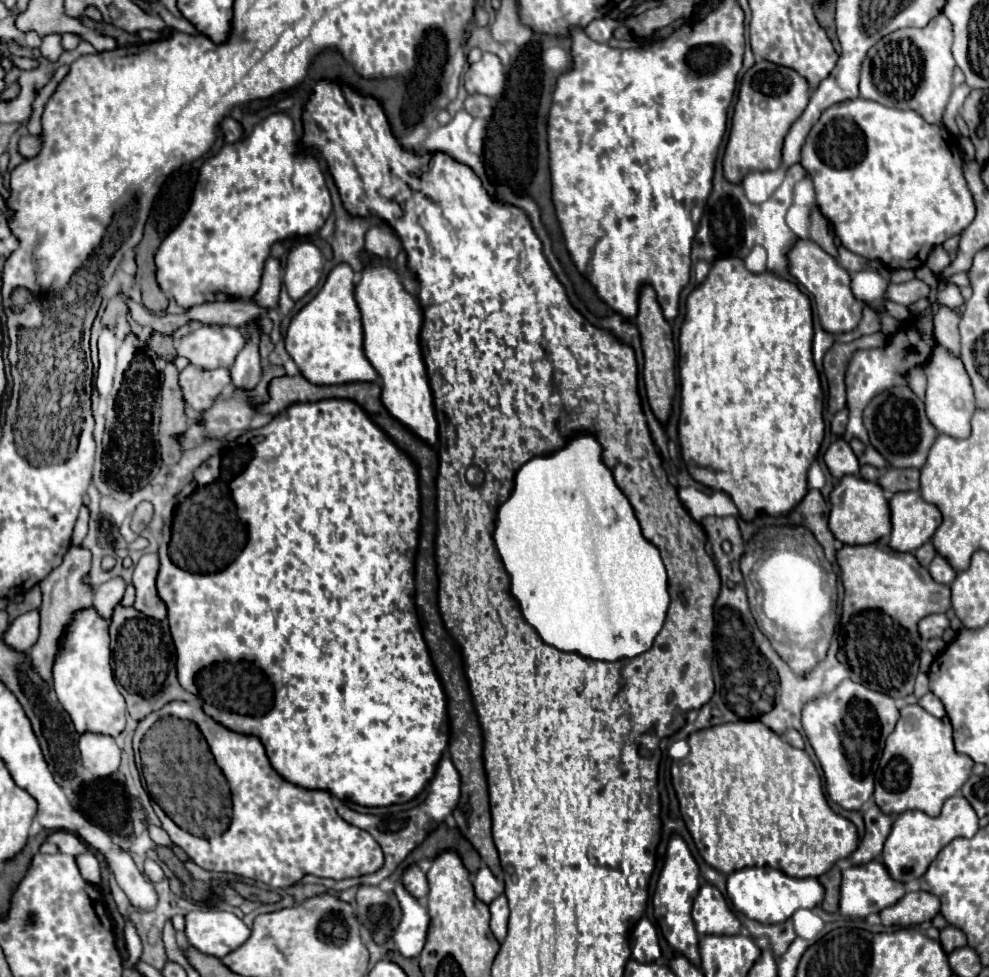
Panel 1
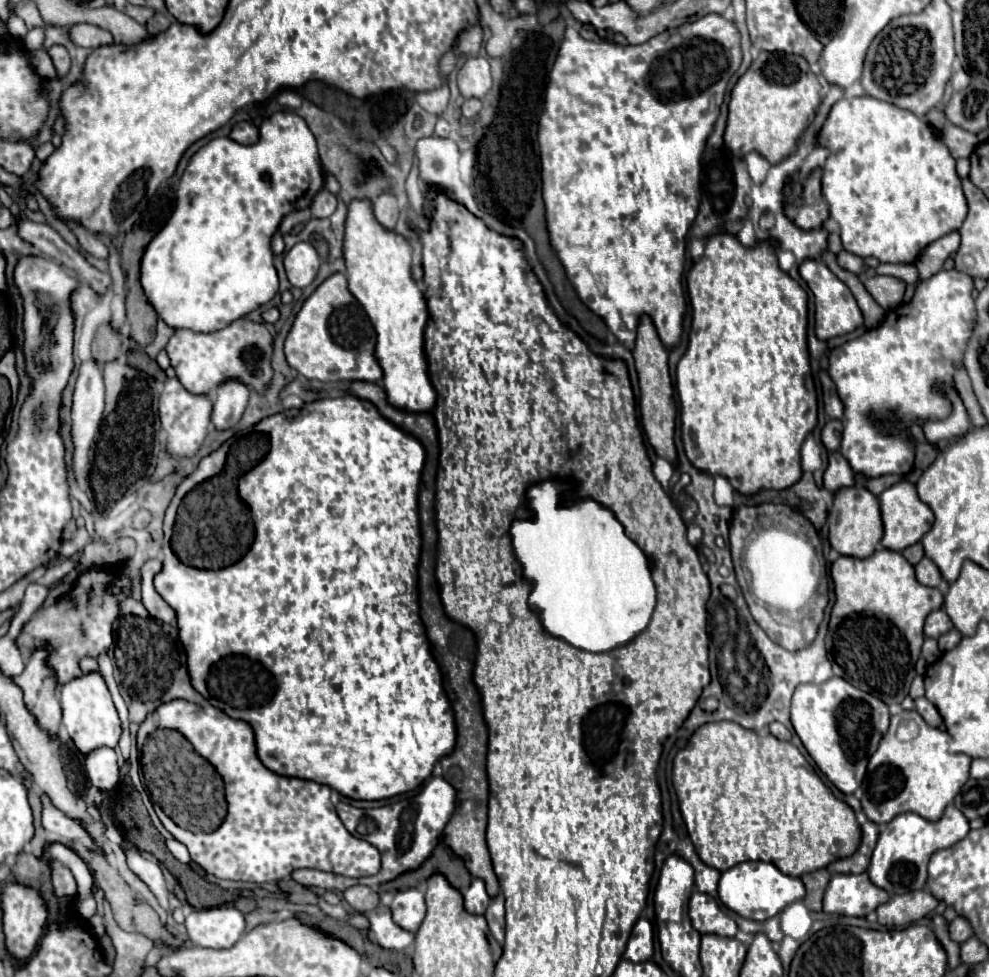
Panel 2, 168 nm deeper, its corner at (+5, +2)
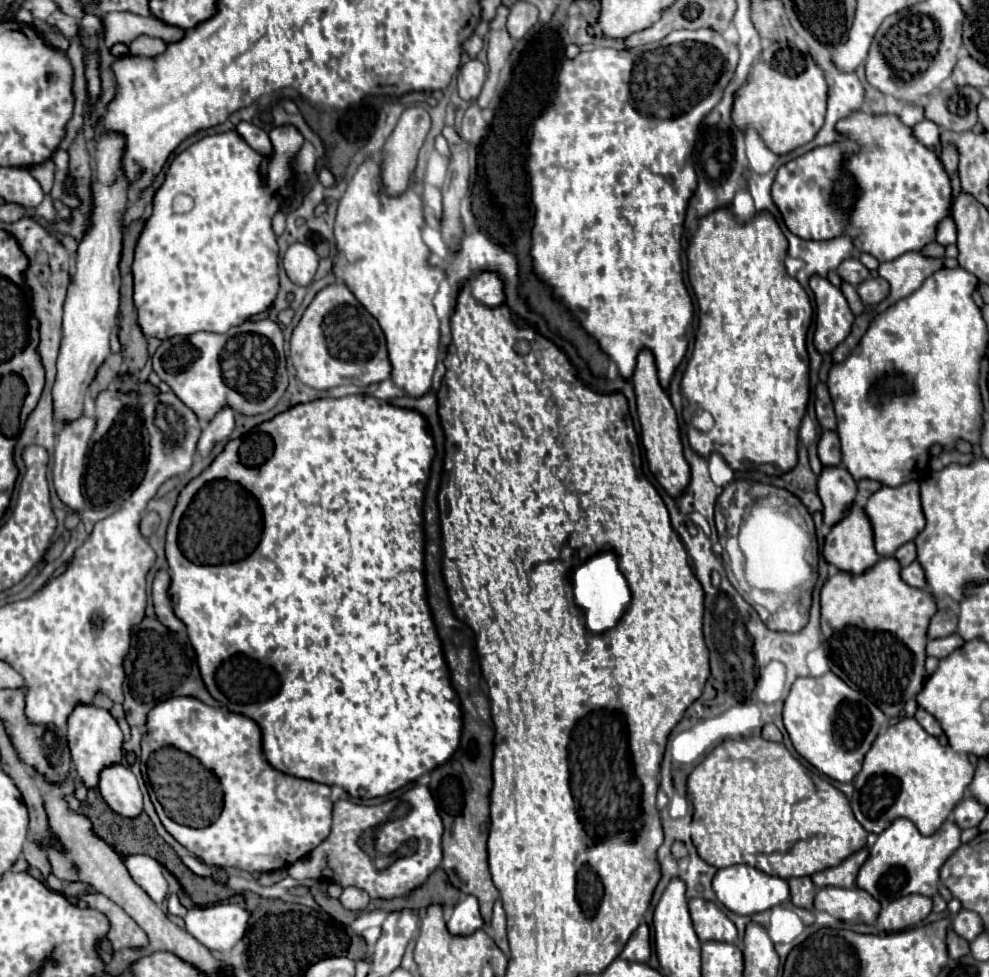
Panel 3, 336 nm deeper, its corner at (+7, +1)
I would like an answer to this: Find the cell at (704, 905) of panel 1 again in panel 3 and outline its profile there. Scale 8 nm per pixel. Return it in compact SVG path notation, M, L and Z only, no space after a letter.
M689 899L689 913L699 941L733 943L737 939L735 925L727 919L723 911L719 911L713 901Z

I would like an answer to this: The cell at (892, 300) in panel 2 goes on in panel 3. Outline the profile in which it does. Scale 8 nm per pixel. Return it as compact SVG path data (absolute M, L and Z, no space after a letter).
M877 277L877 279L867 279L863 283L859 283L857 293L861 295L861 301L871 307L881 303L887 295L889 295L889 283L885 283L885 279Z

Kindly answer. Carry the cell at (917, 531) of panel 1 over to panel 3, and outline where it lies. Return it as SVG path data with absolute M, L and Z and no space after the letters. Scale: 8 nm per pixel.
M909 481L899 487L881 487L877 493L873 493L865 505L865 513L869 515L873 523L875 533L875 549L881 557L893 555L901 545L913 541L923 529L925 529L925 515L921 511L919 503L919 483Z

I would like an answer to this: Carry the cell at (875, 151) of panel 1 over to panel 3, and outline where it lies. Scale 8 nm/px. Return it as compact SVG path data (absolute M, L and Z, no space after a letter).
M859 109L839 119L837 131L851 143L851 151L843 163L843 171L849 173L857 185L853 207L849 213L849 225L859 229L859 233L853 237L853 245L863 253L871 253L879 261L893 261L903 253L921 251L935 239L941 219L951 215L951 181L937 153L919 143L913 137L913 129L905 125L895 113L875 115Z

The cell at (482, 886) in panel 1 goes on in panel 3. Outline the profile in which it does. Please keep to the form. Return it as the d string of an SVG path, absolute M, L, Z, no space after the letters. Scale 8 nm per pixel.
M465 895L447 919L447 927L455 935L469 935L483 927L483 917L479 913L479 901L473 895Z

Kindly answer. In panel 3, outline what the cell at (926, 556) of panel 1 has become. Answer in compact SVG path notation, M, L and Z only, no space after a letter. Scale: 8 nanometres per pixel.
M909 541L903 547L899 547L895 551L895 559L901 563L901 567L907 567L909 563L913 563L917 559L917 547L915 547L915 543Z

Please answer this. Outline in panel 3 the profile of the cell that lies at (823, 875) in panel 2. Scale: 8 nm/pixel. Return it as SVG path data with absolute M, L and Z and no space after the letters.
M791 877L789 879L791 887L791 903L795 907L803 907L813 911L813 899L817 893L817 885L811 881L811 877Z

